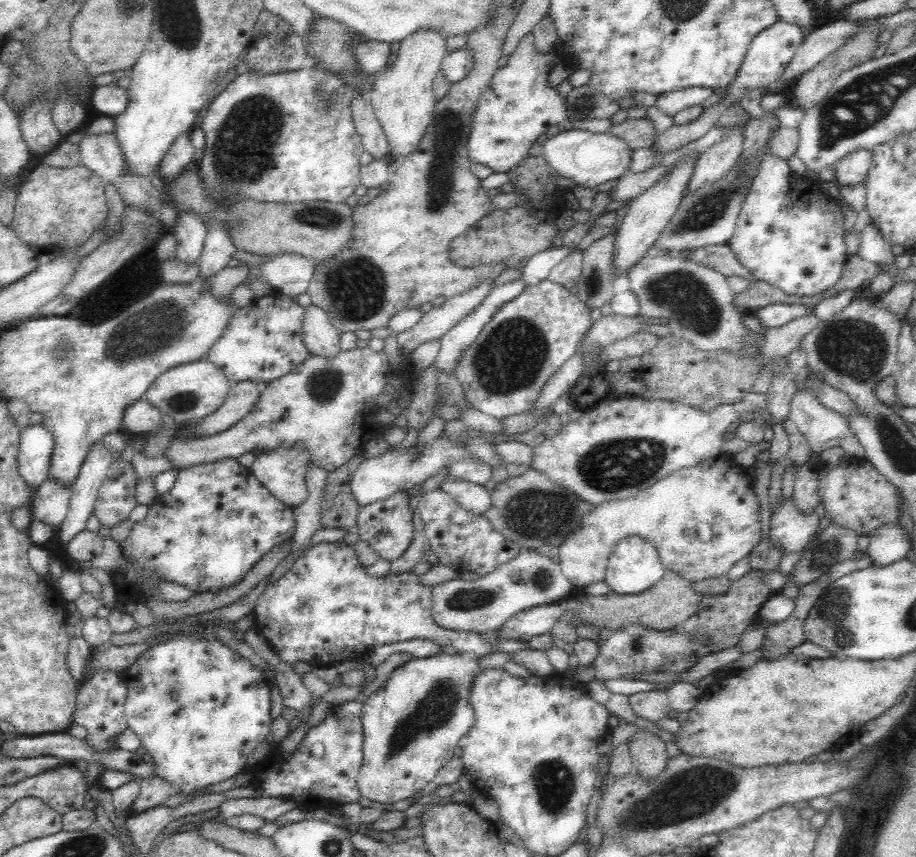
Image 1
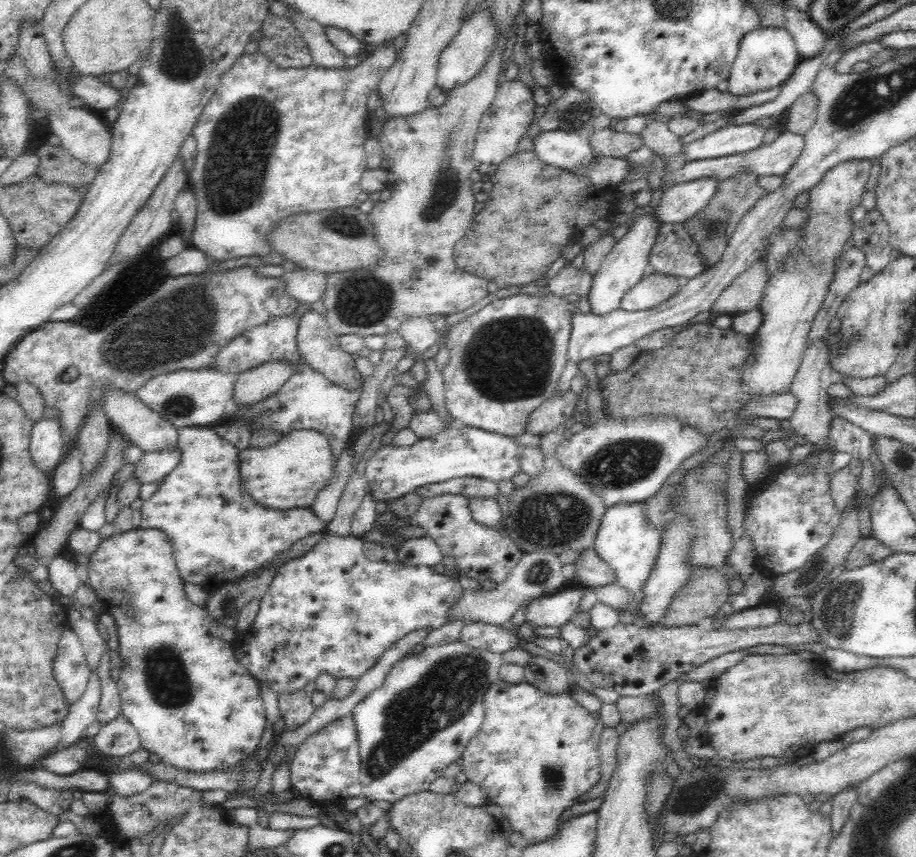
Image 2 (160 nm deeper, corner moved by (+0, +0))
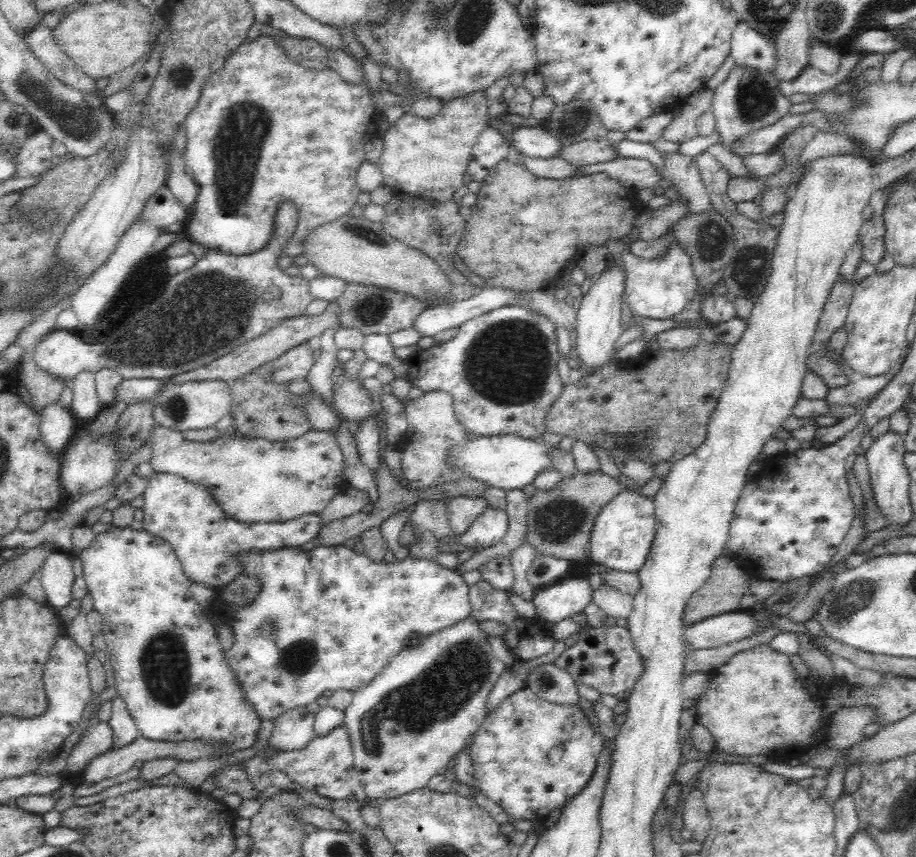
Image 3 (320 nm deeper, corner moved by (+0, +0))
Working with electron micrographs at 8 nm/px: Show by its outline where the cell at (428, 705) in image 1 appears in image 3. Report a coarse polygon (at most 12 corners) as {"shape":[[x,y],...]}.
{"shape":[[480,622],[427,635],[342,725],[368,798],[444,773],[505,664]]}

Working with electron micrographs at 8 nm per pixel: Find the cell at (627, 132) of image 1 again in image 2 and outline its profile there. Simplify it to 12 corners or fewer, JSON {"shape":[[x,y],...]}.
{"shape":[[613,128],[587,136],[596,156],[622,158],[643,146],[642,137]]}

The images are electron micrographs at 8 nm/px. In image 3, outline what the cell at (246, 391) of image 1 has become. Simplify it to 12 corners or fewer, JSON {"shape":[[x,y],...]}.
{"shape":[[317,339],[273,361],[276,382],[304,380],[318,354]]}

